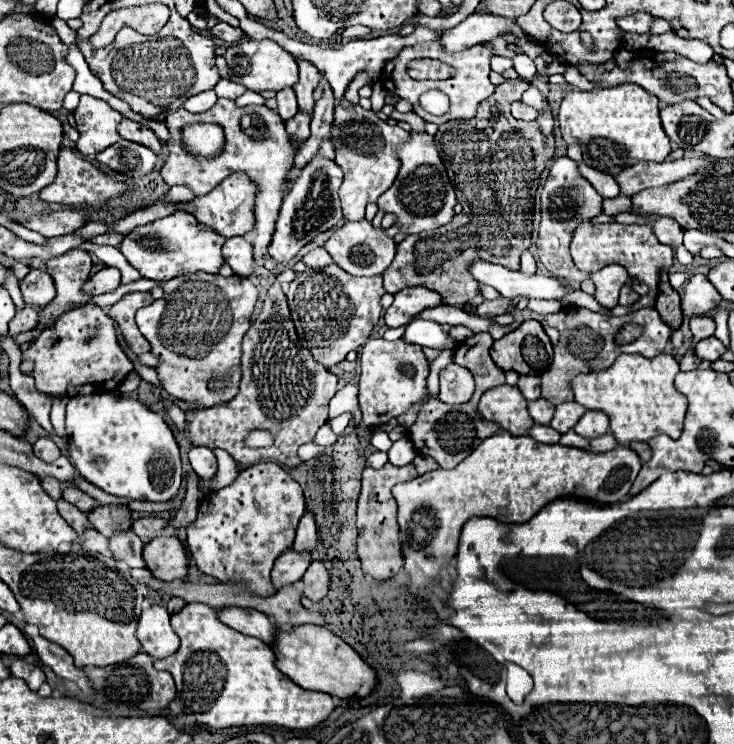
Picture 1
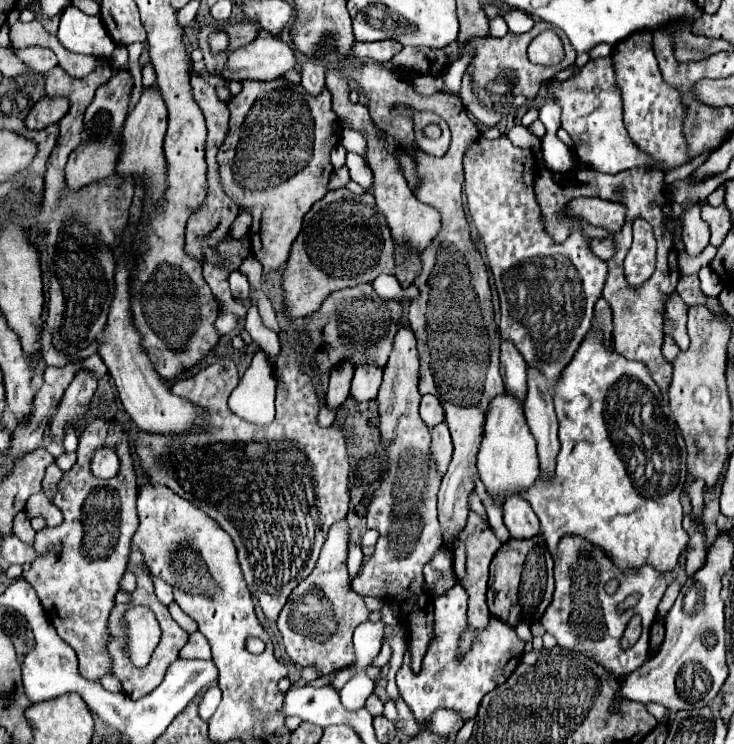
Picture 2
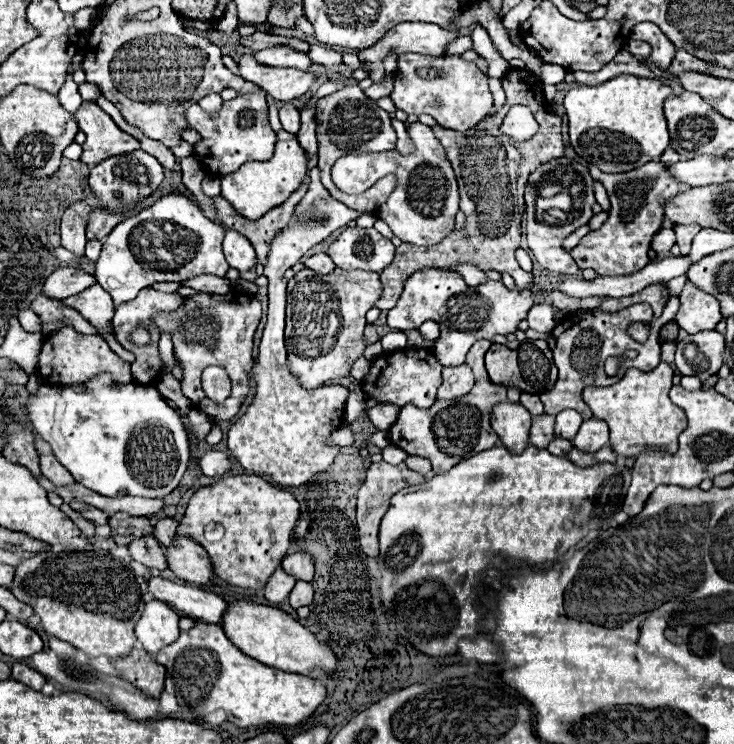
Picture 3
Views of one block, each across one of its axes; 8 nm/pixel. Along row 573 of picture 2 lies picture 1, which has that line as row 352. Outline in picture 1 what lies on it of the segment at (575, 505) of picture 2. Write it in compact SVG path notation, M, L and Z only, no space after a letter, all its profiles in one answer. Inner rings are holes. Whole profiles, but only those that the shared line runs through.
M660 352L654 358L644 358L640 354L620 354L606 370L574 376L572 392L574 400L584 408L602 410L610 416L612 434L618 442L646 442L658 434L678 438L688 406L686 396L674 388L674 376L678 370L678 362L666 352Z

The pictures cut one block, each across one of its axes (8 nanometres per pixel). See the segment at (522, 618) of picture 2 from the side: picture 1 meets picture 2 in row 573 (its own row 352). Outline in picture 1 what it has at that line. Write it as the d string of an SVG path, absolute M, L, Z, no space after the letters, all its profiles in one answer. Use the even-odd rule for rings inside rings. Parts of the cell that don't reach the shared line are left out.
M524 320L516 330L496 340L490 356L504 370L540 376L552 362L552 344L544 328L536 320Z

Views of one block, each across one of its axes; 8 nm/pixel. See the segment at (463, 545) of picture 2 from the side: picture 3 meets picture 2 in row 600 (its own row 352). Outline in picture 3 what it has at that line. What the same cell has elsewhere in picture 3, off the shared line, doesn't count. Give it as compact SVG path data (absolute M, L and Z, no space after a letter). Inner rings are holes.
M478 340L476 344L472 344L466 356L466 364L472 366L476 374L476 384L472 392L468 392L468 396L462 396L460 400L436 400L434 406L428 410L420 410L414 404L406 404L388 432L390 442L408 454L428 458L432 462L434 472L448 472L448 468L460 464L460 460L468 460L476 456L476 452L494 448L498 444L498 436L490 426L490 414L494 404L506 400L506 388L494 386L488 380L488 372L484 368L484 354L488 352L488 348L490 342Z

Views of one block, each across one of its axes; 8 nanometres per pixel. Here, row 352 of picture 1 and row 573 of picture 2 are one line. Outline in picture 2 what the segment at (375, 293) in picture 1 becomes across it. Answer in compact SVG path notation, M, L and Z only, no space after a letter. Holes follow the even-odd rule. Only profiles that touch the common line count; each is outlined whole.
M346 520L334 524L334 528L328 532L314 572L294 588L278 618L278 630L282 632L284 648L292 662L300 664L302 668L316 664L324 676L354 664L356 658L352 648L352 632L370 616L370 610L366 608L364 600L348 588L346 528Z

